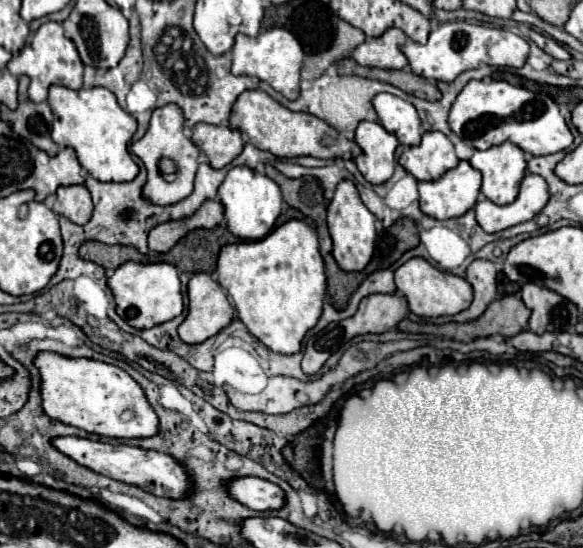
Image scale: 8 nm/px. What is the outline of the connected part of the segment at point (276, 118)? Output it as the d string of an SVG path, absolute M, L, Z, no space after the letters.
M244 91L238 101L232 107L232 117L230 117L230 127L238 129L250 143L254 143L262 151L270 151L276 157L300 157L300 155L310 155L310 157L320 157L320 159L354 159L360 153L360 147L346 139L342 133L326 125L322 119L310 115L310 113L294 113L274 101L268 93L264 91Z

